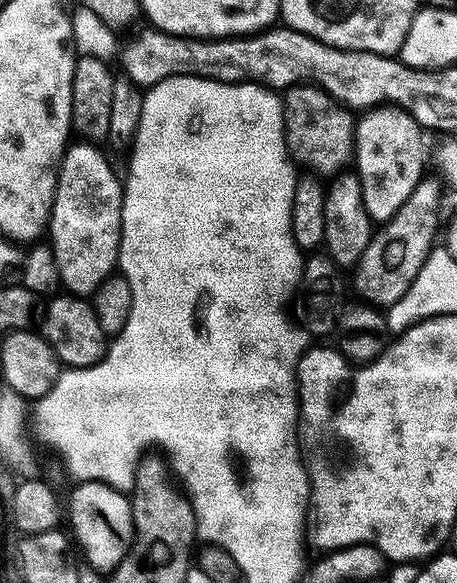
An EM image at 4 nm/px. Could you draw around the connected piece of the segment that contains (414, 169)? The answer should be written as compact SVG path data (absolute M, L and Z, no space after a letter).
M377 106L361 116L364 117L356 120L354 168L360 178L362 198L369 216L373 221L387 222L398 214L414 186L418 186L425 175L426 132L412 115L395 106Z

